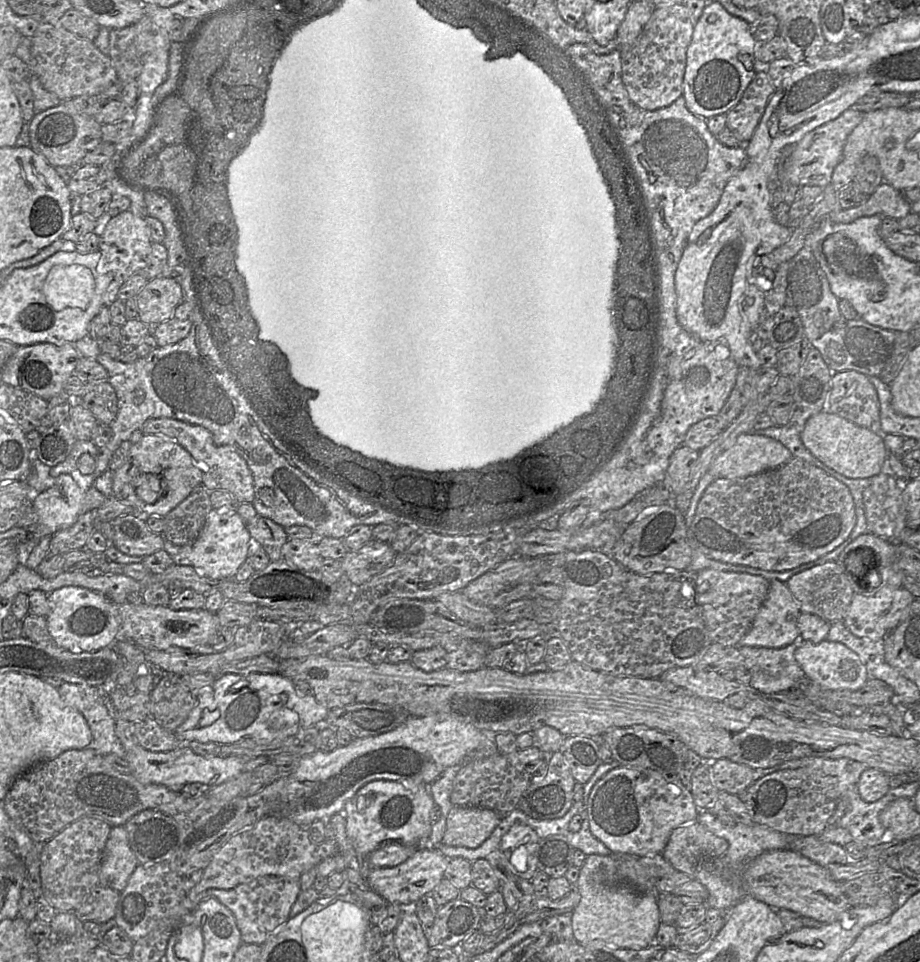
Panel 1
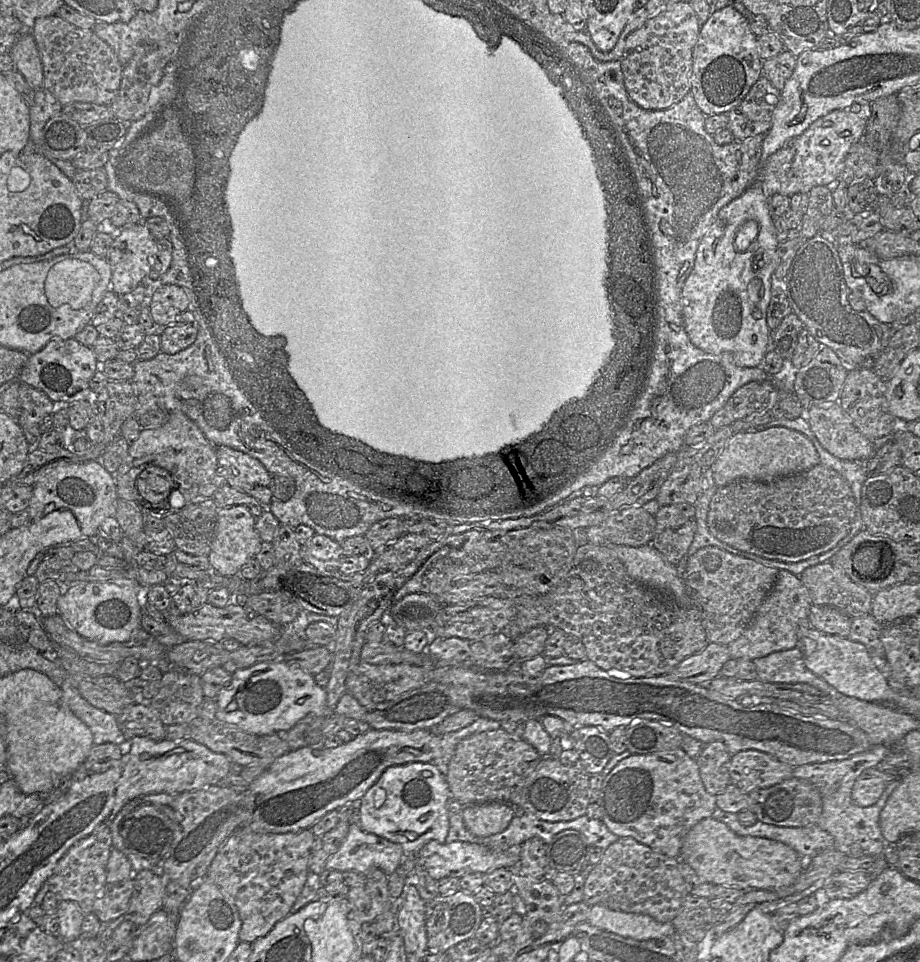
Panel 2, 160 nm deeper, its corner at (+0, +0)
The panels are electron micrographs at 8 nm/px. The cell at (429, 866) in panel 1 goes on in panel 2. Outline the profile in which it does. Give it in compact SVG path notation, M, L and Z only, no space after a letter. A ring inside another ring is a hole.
M435 840L426 843L418 852L416 867L423 868L436 881L445 877L461 877L471 873L487 873L498 868L518 867L520 861L520 846L510 846L505 850L491 850L485 846L463 841L439 843Z

